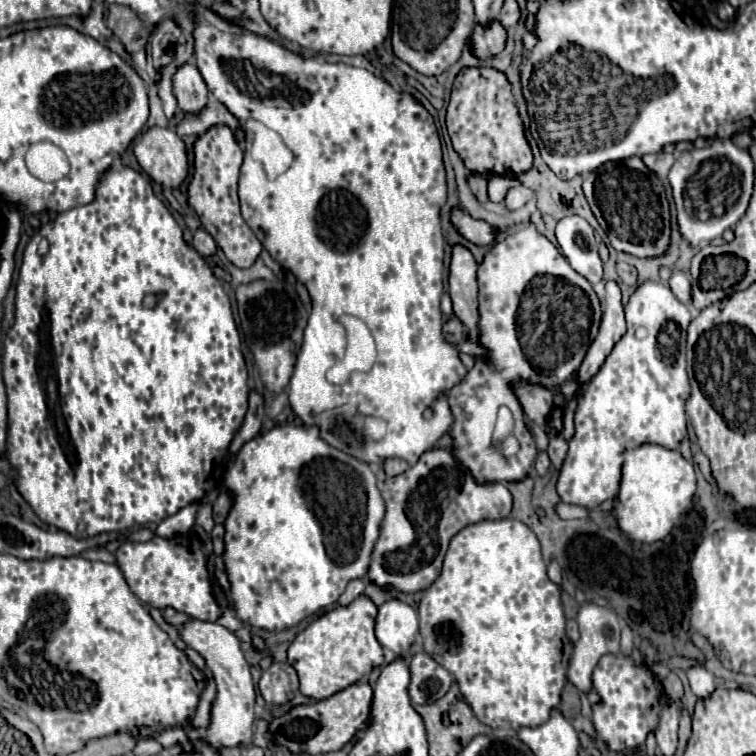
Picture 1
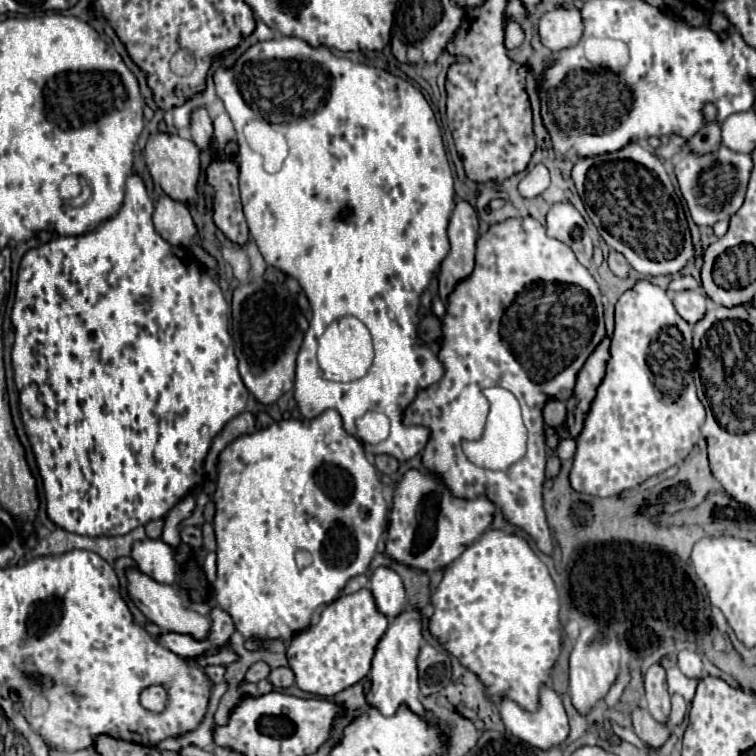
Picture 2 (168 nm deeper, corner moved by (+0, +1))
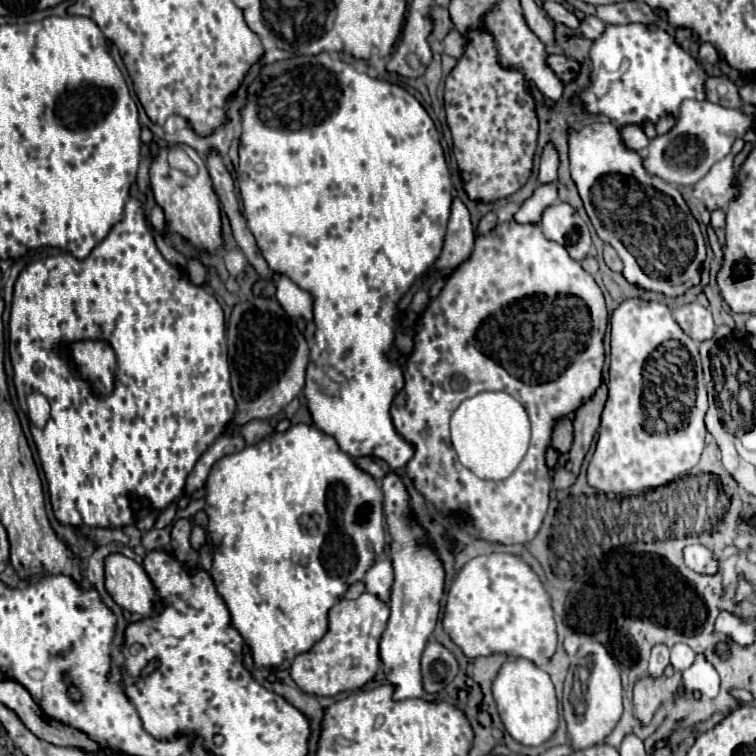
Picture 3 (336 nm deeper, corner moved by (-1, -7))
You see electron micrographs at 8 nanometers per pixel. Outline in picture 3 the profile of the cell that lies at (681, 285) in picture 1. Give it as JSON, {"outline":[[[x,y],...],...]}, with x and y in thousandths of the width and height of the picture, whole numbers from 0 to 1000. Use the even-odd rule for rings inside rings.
{"outline":[[[907,401],[897,409],[892,409],[892,422],[902,433],[907,443],[913,443],[918,451],[931,451],[944,443],[944,425],[939,409],[929,406],[926,401]]]}

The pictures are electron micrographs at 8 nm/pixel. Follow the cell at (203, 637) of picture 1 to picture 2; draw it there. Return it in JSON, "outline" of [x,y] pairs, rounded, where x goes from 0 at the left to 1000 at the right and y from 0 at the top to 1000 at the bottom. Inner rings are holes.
{"outline":[[[173,750],[168,755],[168,784],[173,790],[173,795],[179,798],[179,803],[205,827],[210,827],[216,835],[234,835],[234,837],[250,837],[258,845],[271,845],[276,837],[276,816],[263,813],[258,808],[250,808],[237,787],[237,782],[229,774],[218,774],[218,771],[208,771],[205,766],[200,766],[197,761],[187,758],[181,750]]]}

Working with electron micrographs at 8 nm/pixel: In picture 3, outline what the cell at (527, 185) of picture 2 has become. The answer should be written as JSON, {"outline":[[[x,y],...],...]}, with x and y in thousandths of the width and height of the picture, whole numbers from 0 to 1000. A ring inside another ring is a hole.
{"outline":[[[730,192],[720,194],[717,213],[714,213],[714,229],[712,229],[712,245],[725,245],[735,239],[735,224],[738,224],[738,202]]]}

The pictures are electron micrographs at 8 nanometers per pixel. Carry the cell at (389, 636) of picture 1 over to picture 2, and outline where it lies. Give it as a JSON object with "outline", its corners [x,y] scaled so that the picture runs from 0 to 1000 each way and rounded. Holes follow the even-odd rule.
{"outline":[[[499,750],[488,763],[488,776],[499,795],[501,808],[509,811],[515,819],[536,808],[538,803],[536,776],[533,776],[530,763],[520,753]]]}

